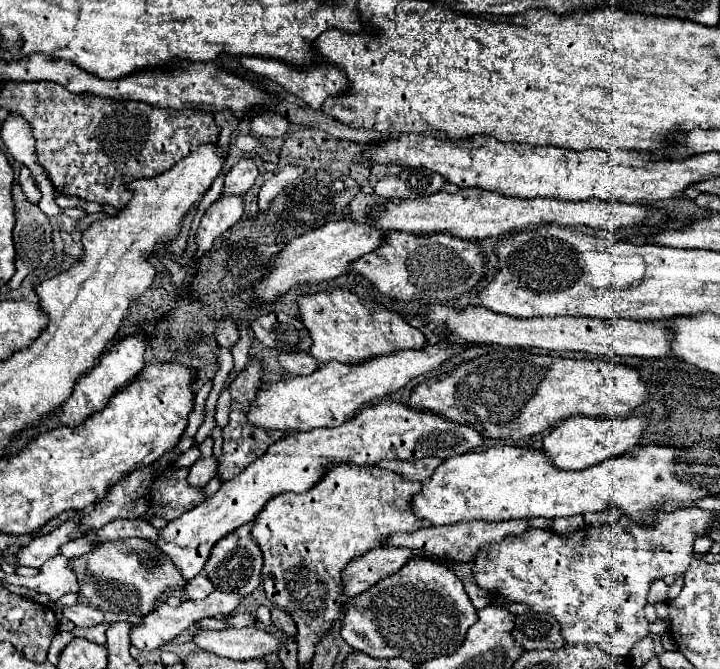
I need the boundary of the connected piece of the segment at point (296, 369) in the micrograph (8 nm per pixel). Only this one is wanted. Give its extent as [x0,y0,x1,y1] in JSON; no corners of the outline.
[278,353,318,375]

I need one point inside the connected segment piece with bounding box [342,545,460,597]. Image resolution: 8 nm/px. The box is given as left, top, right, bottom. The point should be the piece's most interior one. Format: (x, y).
(362, 573)

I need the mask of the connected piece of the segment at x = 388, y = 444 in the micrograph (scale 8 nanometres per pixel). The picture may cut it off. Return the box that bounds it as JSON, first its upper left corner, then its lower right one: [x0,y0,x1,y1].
[156,401,484,579]

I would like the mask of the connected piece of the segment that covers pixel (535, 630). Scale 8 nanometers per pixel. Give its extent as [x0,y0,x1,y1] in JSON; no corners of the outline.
[514,613,564,651]

